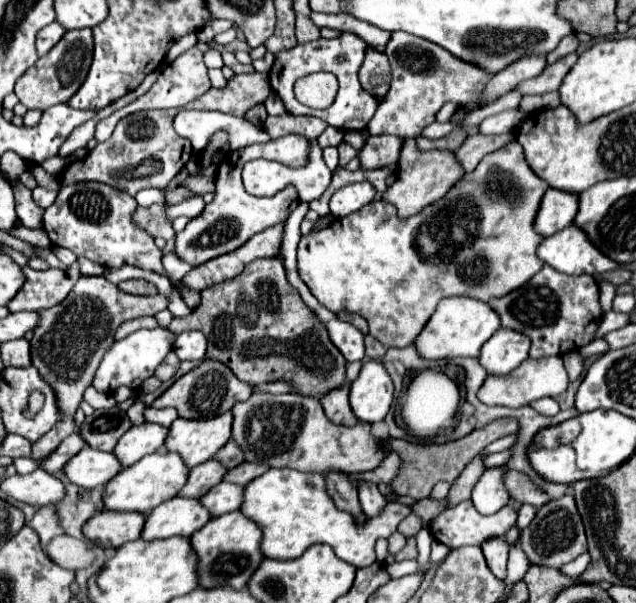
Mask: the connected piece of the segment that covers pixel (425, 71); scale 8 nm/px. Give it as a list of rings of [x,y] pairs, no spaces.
[[[401,31],[391,33],[385,55],[391,65],[391,87],[385,95],[385,103],[377,107],[373,119],[367,125],[371,135],[395,135],[401,139],[417,137],[421,129],[435,119],[435,113],[445,103],[453,101],[457,107],[479,103],[485,85],[493,77],[479,65],[453,57],[443,47]]]

